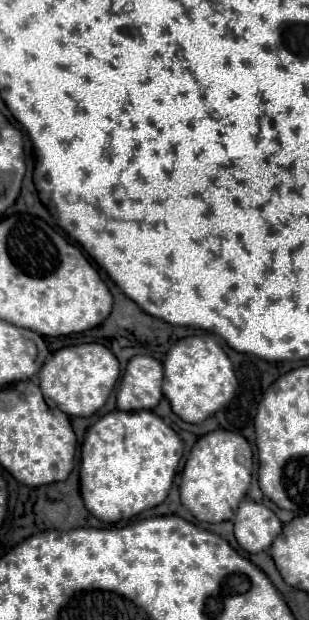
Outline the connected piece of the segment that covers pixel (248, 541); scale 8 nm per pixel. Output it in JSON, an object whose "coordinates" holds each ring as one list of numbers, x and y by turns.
{"coordinates":[[251,499,241,501,233,523,235,523,237,543,249,553,259,553,269,549,273,539,281,533,283,527,283,523,269,507,255,503]]}

